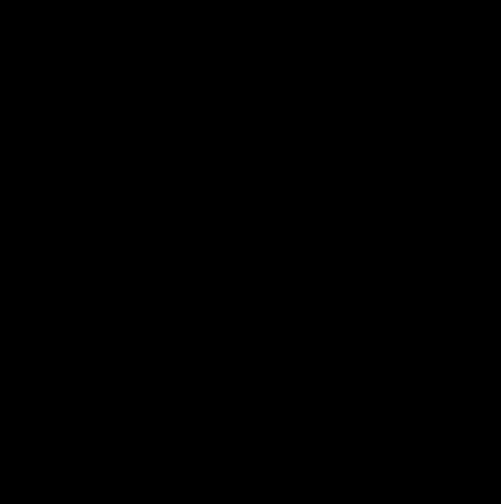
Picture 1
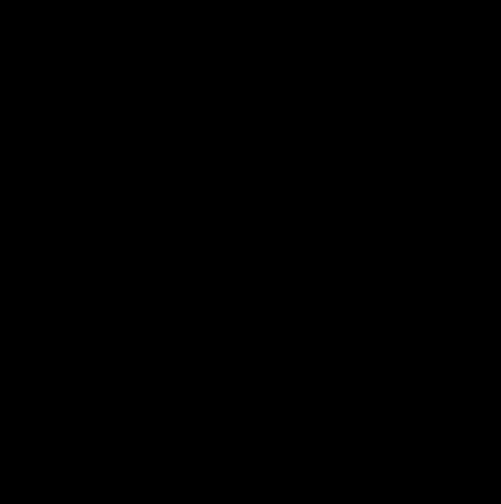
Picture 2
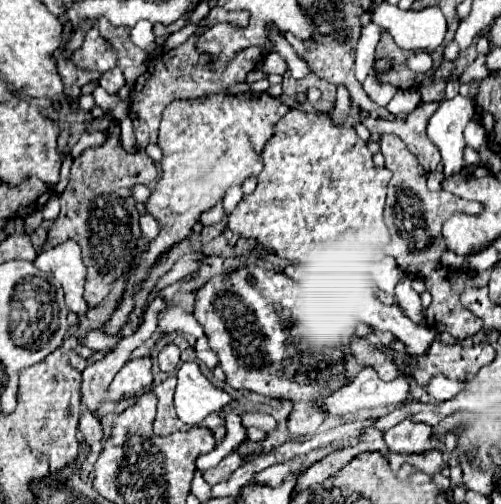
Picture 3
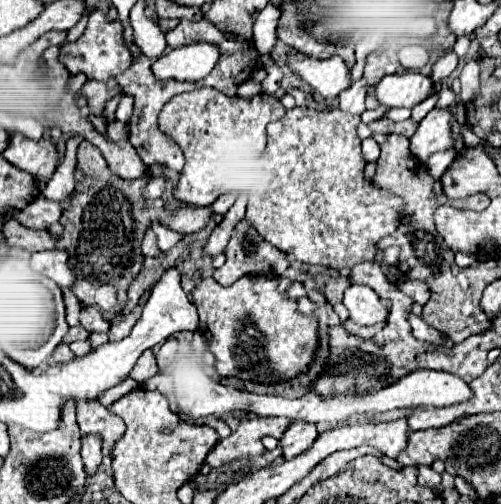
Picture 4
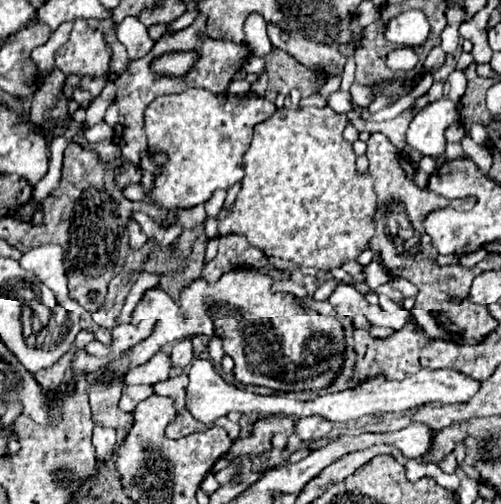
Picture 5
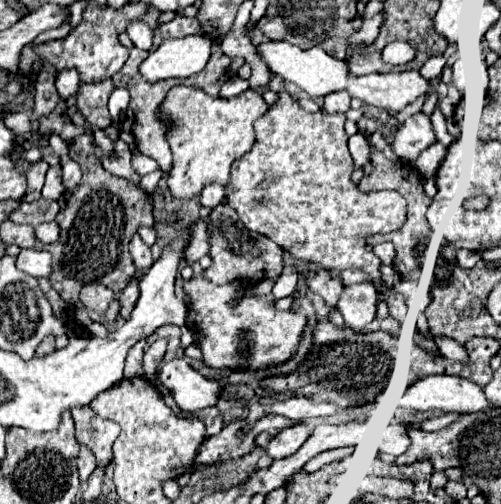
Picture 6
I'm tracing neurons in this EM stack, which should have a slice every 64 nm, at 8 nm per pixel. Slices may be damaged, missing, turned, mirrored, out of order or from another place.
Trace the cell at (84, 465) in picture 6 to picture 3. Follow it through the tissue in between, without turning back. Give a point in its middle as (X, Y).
(91, 428)

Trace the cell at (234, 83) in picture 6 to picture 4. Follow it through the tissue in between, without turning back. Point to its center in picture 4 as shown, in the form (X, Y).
(249, 89)

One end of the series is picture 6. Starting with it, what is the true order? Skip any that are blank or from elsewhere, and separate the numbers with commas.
6, 4, 5, 3

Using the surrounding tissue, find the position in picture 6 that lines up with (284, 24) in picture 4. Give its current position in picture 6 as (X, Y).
(272, 21)

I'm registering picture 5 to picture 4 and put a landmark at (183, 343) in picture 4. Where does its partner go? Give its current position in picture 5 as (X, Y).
(197, 343)

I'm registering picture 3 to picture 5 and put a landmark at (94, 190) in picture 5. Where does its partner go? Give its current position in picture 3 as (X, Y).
(108, 190)

